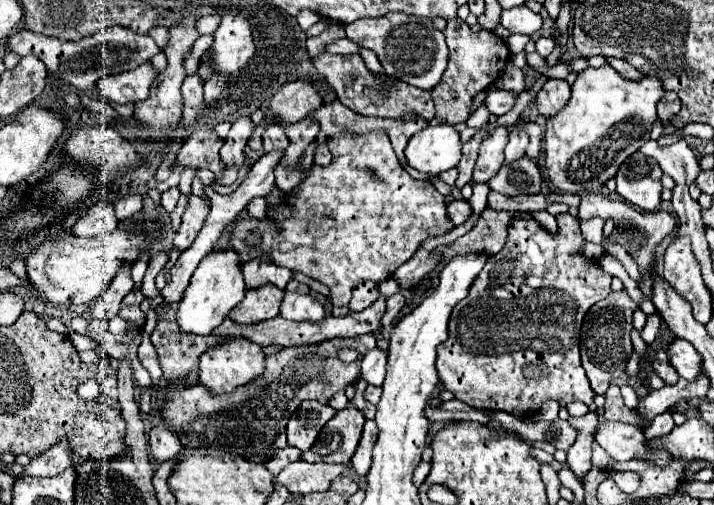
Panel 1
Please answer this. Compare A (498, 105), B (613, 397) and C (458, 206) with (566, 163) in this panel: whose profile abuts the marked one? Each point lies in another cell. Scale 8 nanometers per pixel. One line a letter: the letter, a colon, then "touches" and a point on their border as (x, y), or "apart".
A: apart
B: apart
C: apart

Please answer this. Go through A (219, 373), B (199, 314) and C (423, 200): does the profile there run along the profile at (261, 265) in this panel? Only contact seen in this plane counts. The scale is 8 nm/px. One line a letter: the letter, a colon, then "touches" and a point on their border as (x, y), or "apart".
A: apart
B: touches (243, 276)
C: touches (271, 260)

